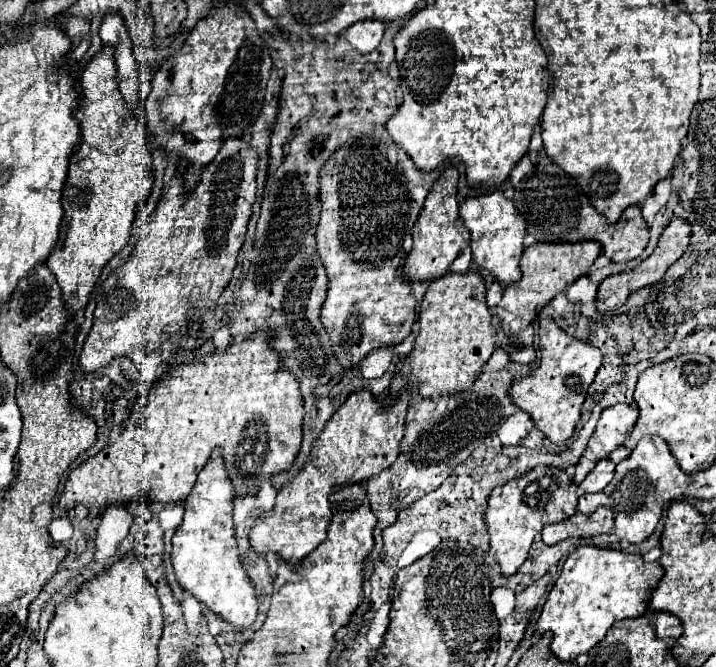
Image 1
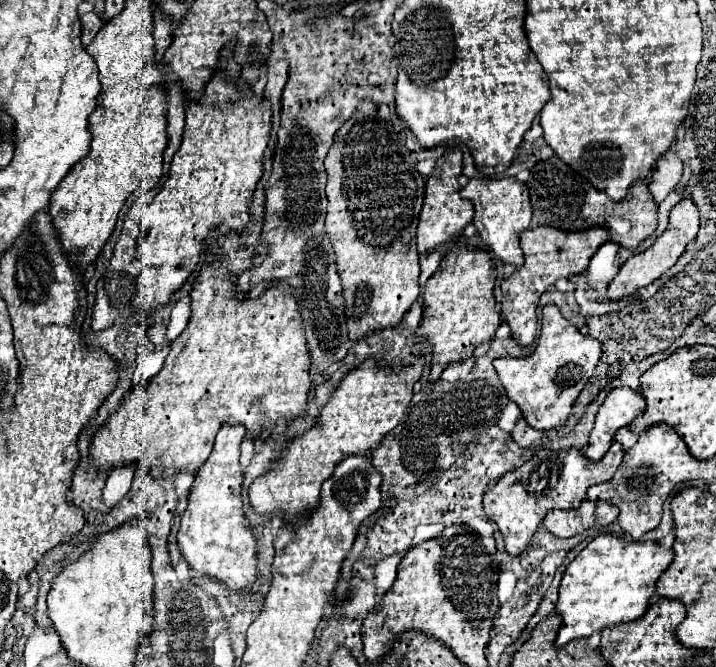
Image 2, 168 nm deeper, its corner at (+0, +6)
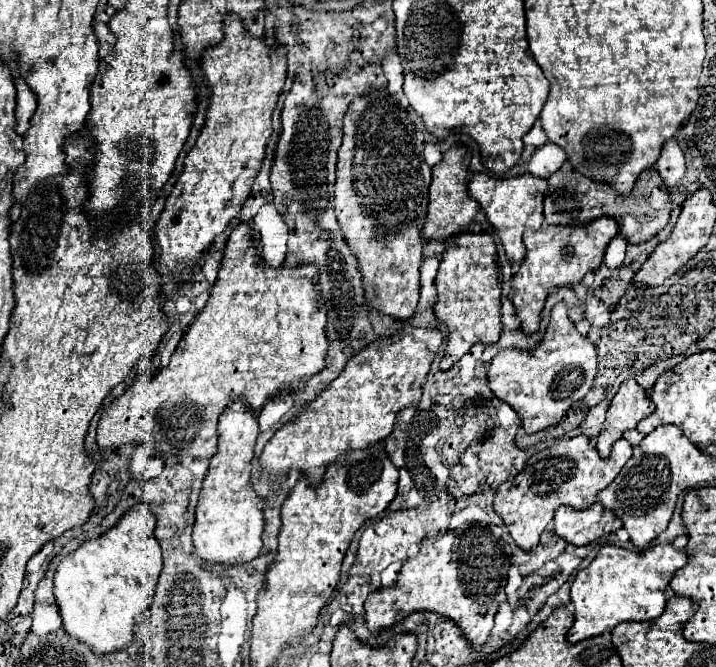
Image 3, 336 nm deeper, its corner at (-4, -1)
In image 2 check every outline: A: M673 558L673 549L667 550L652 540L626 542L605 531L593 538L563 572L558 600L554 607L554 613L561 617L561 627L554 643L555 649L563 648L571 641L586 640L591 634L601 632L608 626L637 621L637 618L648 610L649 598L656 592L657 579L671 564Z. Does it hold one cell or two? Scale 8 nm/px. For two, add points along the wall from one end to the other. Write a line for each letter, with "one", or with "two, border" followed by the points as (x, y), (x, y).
A: one

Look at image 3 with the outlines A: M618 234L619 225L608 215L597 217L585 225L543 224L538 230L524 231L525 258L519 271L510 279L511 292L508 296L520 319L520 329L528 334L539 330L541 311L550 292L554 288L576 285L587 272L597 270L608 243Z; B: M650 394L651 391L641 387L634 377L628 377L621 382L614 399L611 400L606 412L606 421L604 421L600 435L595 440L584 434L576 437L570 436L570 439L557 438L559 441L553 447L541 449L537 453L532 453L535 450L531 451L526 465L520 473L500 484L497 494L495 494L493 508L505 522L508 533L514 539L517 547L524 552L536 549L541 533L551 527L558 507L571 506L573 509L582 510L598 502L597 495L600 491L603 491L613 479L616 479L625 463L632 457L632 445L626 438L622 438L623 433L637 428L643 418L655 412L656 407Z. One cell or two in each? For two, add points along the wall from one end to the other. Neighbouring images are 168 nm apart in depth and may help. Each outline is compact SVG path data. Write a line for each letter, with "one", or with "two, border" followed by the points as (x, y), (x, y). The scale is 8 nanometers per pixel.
A: one
B: two, border (621, 438), (611, 446), (610, 453), (606, 457), (600, 455), (596, 450), (595, 440)

